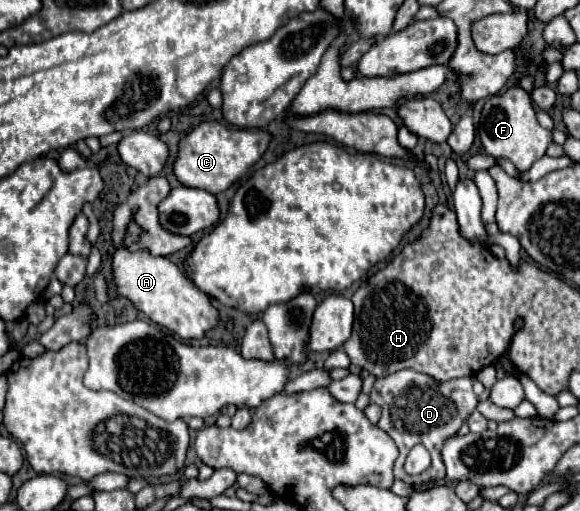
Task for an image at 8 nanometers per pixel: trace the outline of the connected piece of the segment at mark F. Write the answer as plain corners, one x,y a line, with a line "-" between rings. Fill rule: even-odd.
511,86
509,90
489,96
485,100
479,122
479,138
487,154
511,160
521,172
529,170
529,166
533,166
539,158
543,158
547,146
551,144
551,132
539,126
531,98
519,86

